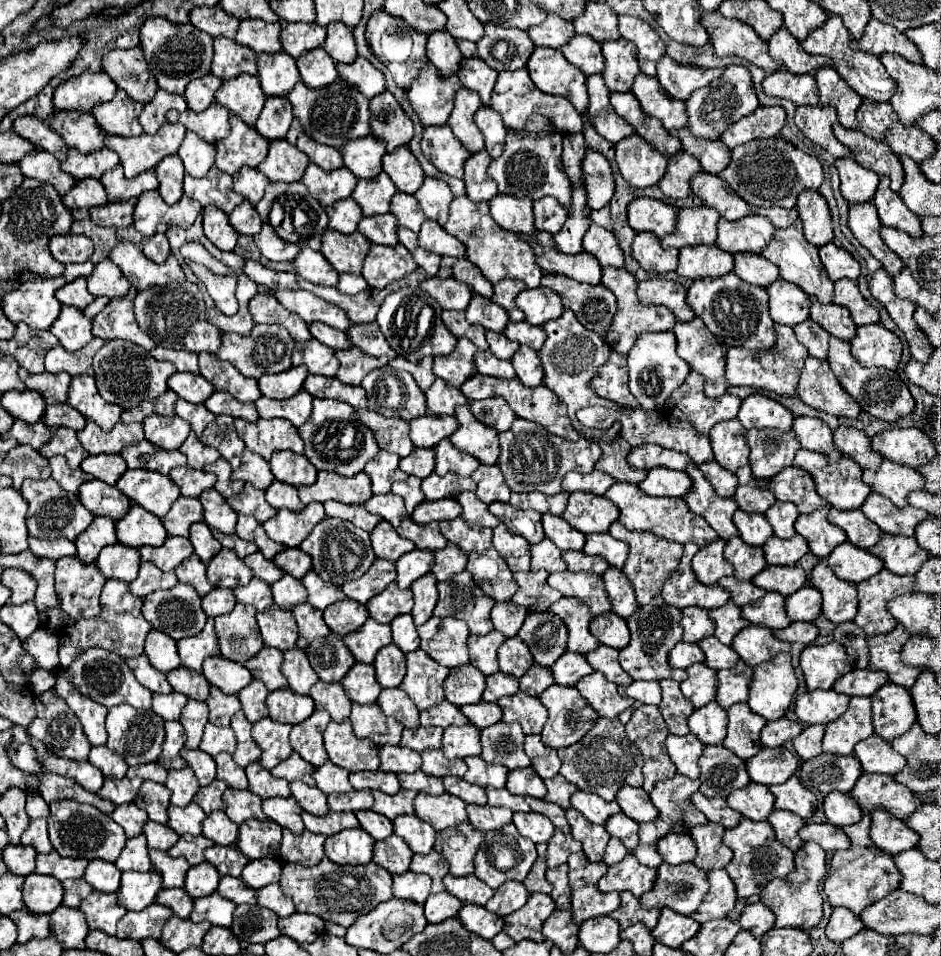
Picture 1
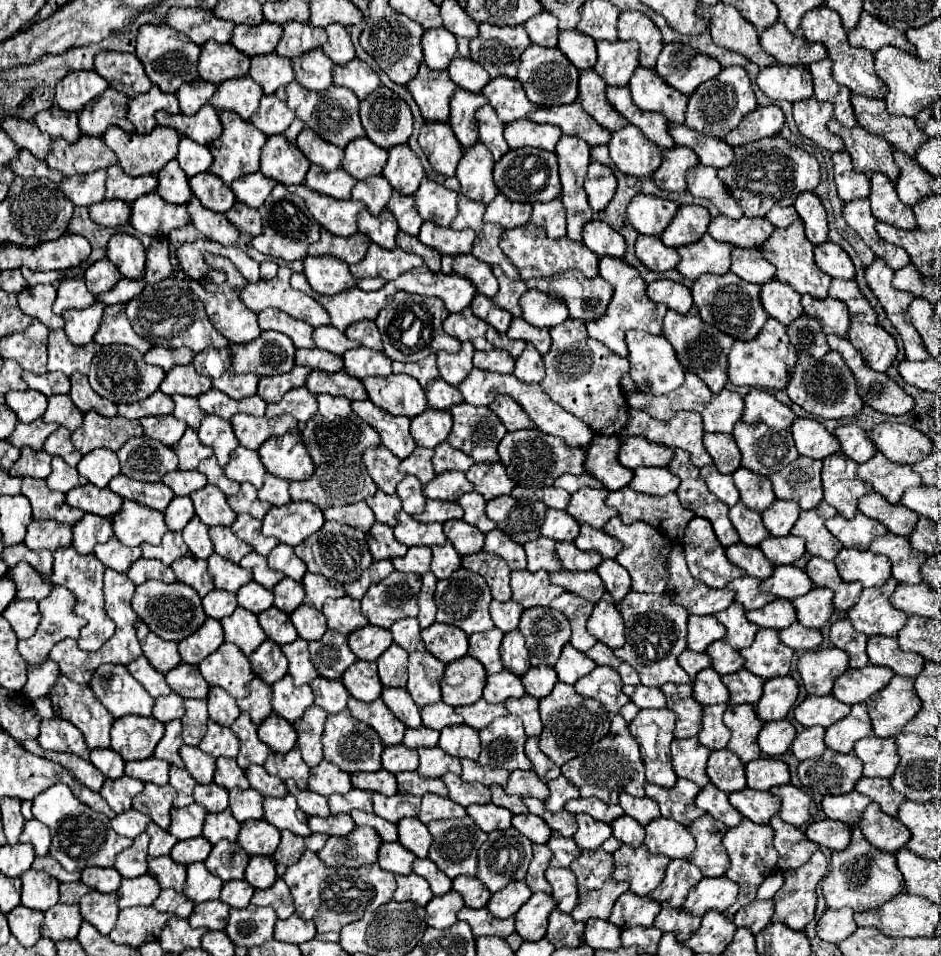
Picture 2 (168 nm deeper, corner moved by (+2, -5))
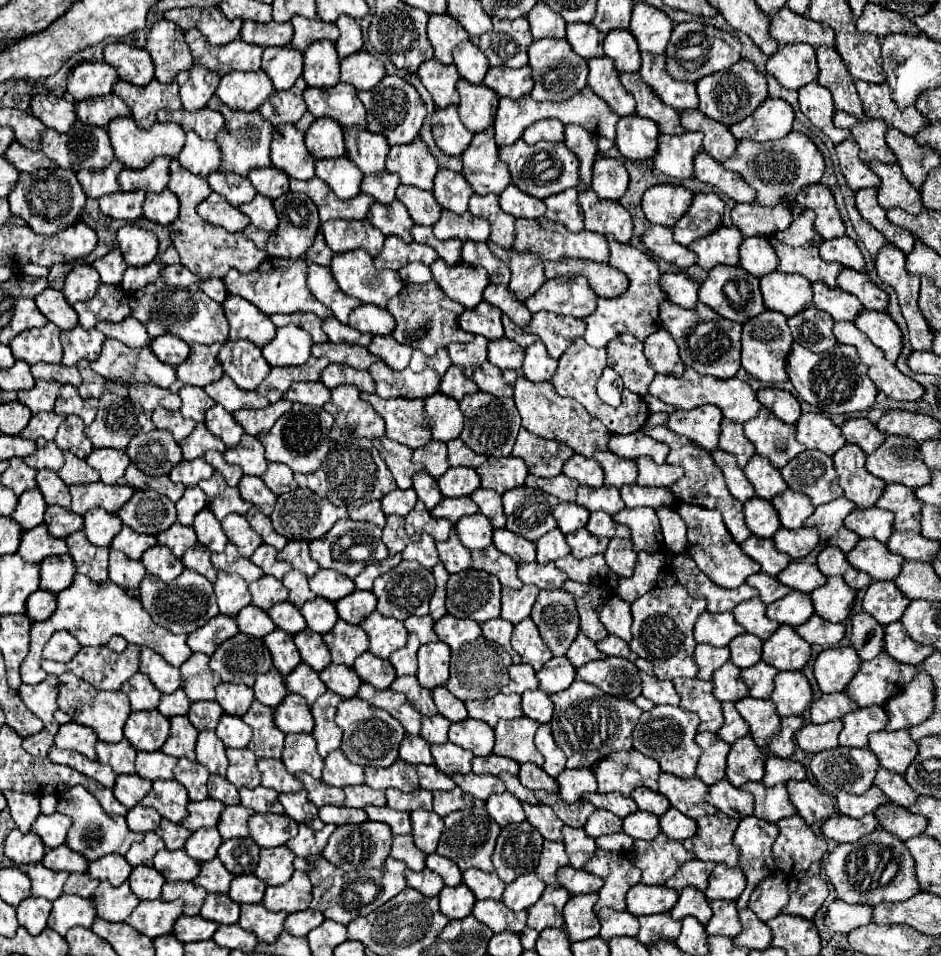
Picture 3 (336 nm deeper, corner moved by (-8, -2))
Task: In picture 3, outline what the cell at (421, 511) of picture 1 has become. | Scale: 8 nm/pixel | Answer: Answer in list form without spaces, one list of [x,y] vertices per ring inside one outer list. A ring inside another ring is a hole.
[[[467,496],[467,498],[443,498],[433,510],[431,516],[433,518],[447,518],[453,524],[461,518],[461,516],[469,516],[479,512],[477,504]]]

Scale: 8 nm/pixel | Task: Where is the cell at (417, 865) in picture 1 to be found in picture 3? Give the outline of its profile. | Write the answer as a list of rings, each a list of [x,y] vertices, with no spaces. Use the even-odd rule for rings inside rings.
[[[429,854],[425,864],[427,864],[429,870],[437,872],[447,886],[457,886],[463,880],[459,866],[453,860],[449,860],[449,858],[443,858],[439,854]]]

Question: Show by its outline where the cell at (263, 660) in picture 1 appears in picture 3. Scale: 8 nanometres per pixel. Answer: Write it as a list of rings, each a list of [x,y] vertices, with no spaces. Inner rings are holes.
[[[277,628],[271,634],[267,634],[263,640],[265,640],[265,646],[269,648],[269,652],[273,656],[273,666],[281,672],[281,676],[291,674],[293,668],[301,662],[299,650],[293,642],[293,636]]]

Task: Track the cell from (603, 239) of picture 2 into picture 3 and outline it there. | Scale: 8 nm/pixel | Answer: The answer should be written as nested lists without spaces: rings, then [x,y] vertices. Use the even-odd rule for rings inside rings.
[[[593,190],[579,194],[579,204],[585,214],[585,228],[603,236],[613,236],[617,242],[627,244],[633,234],[633,220],[629,212],[613,200],[601,200]]]

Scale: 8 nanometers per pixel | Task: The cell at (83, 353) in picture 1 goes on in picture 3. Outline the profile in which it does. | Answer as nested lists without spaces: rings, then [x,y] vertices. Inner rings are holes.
[[[75,326],[73,330],[61,332],[61,344],[63,344],[63,366],[75,366],[79,360],[97,360],[105,336],[99,330],[83,330],[81,326]]]

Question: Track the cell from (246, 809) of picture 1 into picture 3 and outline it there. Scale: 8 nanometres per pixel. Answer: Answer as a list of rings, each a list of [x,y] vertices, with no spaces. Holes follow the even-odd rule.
[[[239,788],[239,796],[241,796],[241,804],[259,812],[259,814],[279,814],[283,812],[283,806],[281,802],[277,800],[277,792],[275,790],[269,790],[269,788]]]

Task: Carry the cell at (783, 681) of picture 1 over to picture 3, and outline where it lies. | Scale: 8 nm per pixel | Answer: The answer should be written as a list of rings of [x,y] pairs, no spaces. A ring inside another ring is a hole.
[[[779,672],[771,700],[779,716],[799,716],[813,700],[813,690],[803,672]]]

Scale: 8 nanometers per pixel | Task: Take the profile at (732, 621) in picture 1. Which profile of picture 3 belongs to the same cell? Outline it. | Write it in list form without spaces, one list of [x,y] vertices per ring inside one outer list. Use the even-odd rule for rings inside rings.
[[[751,598],[751,600],[745,600],[745,602],[739,602],[735,608],[733,608],[733,616],[735,620],[753,636],[761,638],[761,640],[767,640],[777,628],[779,624],[777,622],[771,622],[767,616],[765,616],[765,604],[759,600],[759,598]]]

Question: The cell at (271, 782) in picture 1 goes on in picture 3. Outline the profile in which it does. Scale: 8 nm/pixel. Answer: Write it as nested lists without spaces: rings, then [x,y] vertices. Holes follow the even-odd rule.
[[[259,760],[257,768],[261,772],[261,786],[265,788],[273,788],[277,792],[299,792],[303,788],[303,782],[289,774],[281,760]]]

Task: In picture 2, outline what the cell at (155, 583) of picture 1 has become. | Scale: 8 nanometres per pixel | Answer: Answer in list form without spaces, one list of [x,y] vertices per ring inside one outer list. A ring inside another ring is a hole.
[[[137,559],[133,563],[133,567],[129,567],[127,571],[129,579],[139,585],[139,583],[145,583],[149,579],[159,579],[159,581],[165,581],[165,583],[173,583],[175,581],[175,575],[171,571],[171,567],[163,565],[161,561],[153,561],[153,559]]]

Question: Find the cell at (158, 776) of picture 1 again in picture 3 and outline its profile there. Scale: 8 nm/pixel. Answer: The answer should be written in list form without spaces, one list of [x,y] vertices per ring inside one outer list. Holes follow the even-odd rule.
[[[137,752],[137,774],[149,780],[173,778],[173,768],[177,760],[173,756],[159,752]]]

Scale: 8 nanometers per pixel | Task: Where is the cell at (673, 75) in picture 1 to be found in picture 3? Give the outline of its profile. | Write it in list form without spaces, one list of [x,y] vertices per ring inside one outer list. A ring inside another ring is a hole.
[[[683,22],[675,26],[667,52],[665,52],[667,72],[675,80],[695,84],[703,76],[709,76],[709,74],[715,74],[719,70],[727,70],[729,66],[733,66],[741,58],[739,52],[741,52],[741,42],[737,36],[717,30],[703,22]]]

